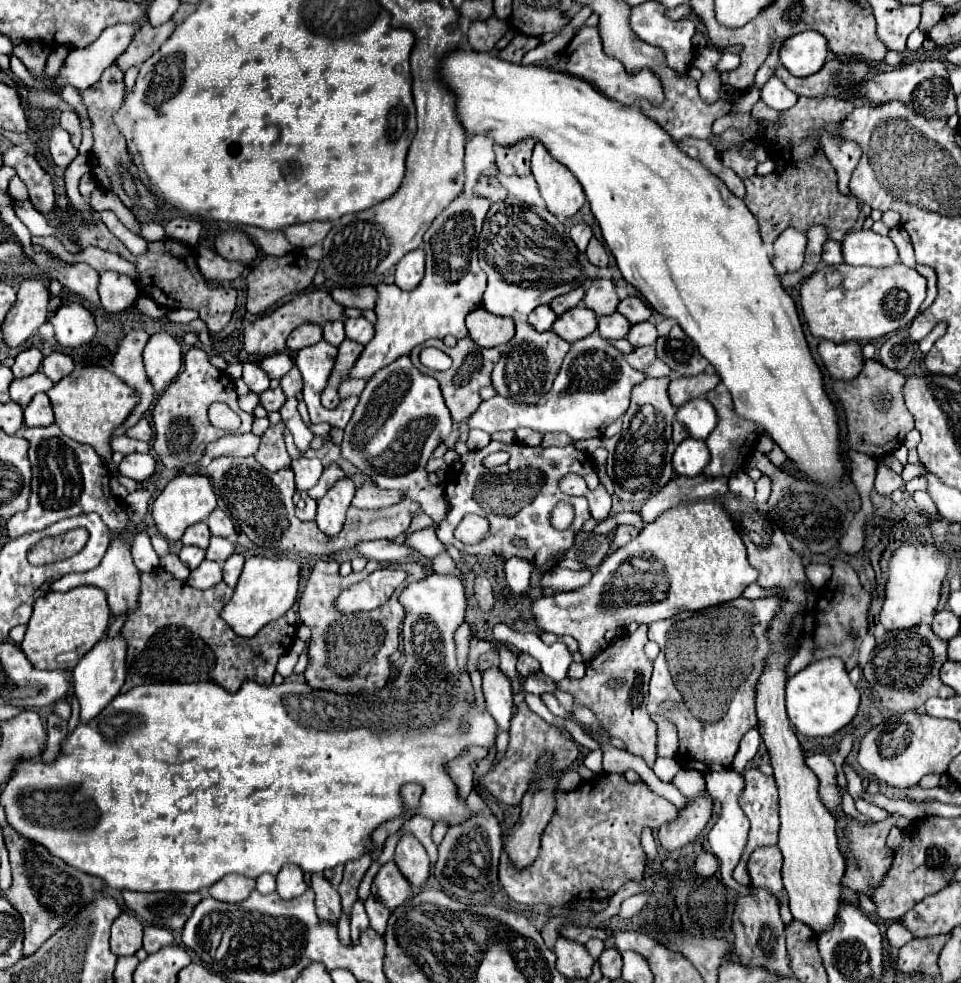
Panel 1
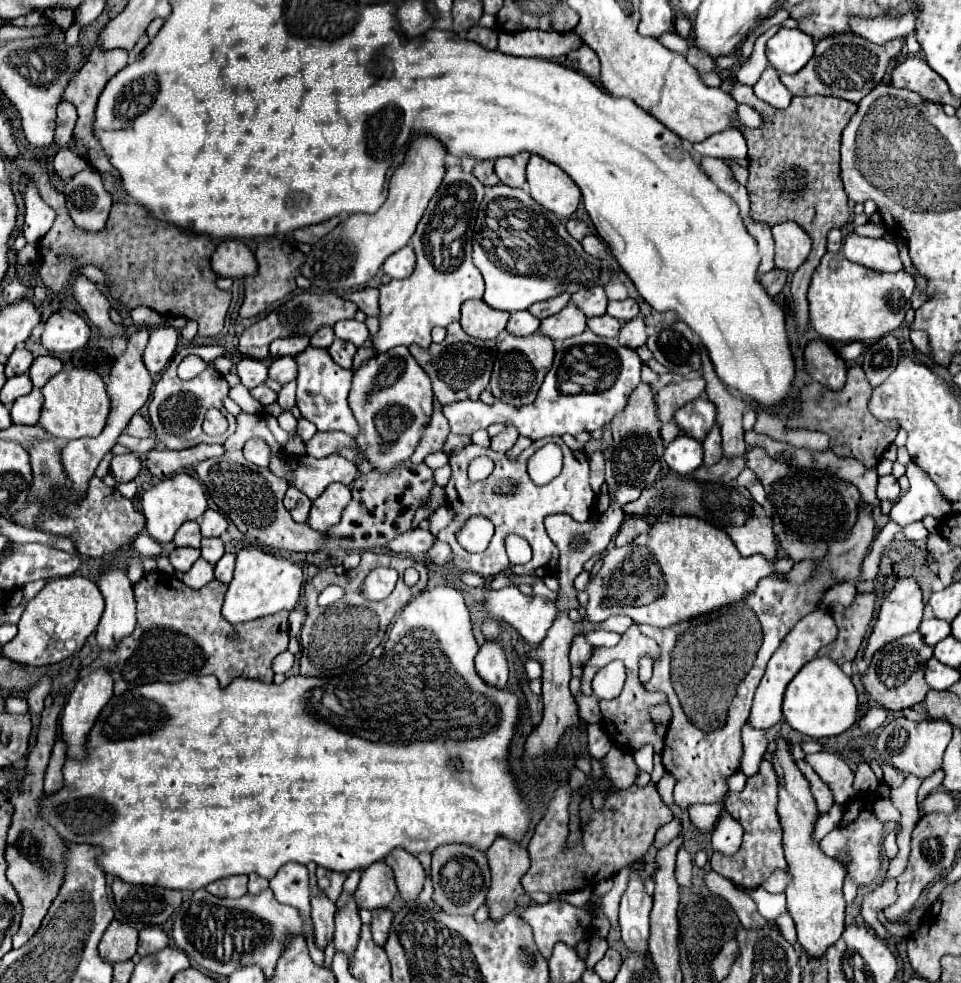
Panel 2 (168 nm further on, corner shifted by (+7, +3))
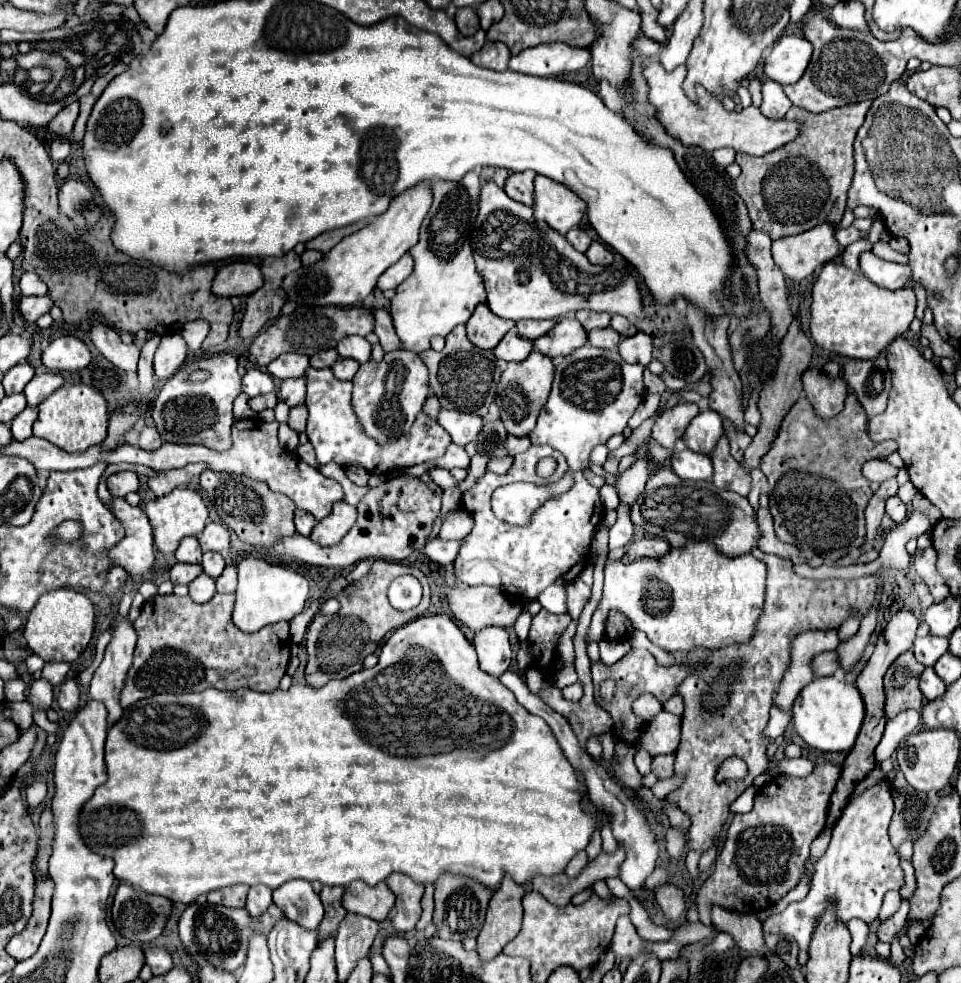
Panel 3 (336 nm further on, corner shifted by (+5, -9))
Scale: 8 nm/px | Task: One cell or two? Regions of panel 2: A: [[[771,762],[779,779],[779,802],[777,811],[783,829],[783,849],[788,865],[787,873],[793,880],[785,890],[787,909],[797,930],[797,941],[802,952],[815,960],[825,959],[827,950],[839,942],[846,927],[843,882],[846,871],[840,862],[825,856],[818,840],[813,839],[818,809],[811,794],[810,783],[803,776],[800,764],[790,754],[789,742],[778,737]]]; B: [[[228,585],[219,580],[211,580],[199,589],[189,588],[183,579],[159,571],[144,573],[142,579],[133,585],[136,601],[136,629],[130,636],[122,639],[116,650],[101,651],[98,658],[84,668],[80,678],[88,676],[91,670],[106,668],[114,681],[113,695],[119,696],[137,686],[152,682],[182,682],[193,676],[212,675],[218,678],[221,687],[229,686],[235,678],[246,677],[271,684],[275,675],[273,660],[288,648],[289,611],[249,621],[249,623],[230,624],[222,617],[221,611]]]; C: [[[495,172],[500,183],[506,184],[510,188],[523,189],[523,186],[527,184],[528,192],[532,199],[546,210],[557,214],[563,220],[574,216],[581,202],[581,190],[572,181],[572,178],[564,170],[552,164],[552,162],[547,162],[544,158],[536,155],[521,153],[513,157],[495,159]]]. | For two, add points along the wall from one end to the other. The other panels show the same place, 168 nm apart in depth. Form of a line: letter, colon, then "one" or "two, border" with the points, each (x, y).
A: one
B: one
C: two, border (531, 155), (525, 168), (526, 183)

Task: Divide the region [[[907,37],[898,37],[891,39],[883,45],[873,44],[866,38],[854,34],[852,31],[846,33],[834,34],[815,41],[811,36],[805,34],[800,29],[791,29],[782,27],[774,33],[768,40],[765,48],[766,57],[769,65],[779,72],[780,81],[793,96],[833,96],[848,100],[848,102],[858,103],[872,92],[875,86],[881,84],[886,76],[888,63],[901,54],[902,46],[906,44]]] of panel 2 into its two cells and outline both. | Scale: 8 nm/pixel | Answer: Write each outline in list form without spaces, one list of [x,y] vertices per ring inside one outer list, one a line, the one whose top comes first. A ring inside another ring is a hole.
[[[782,27],[768,40],[765,48],[769,65],[779,73],[795,74],[815,54],[815,39],[800,29]]]
[[[846,33],[826,36],[816,42],[815,54],[806,66],[795,74],[779,73],[780,81],[793,96],[833,96],[858,103],[881,84],[886,76],[888,63],[901,54],[907,37],[891,39],[883,45],[873,44],[866,38]]]

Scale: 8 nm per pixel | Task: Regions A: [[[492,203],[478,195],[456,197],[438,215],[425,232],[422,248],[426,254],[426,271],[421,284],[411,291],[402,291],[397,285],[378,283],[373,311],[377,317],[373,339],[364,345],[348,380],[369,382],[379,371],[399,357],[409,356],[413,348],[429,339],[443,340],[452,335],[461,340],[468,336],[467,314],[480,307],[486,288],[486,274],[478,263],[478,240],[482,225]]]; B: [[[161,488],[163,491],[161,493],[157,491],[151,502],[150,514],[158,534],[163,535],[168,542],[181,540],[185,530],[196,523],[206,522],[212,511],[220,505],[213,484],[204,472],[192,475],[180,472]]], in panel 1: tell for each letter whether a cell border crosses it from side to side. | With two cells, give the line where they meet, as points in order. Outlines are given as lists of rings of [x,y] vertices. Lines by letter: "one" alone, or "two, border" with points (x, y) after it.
A: one
B: one

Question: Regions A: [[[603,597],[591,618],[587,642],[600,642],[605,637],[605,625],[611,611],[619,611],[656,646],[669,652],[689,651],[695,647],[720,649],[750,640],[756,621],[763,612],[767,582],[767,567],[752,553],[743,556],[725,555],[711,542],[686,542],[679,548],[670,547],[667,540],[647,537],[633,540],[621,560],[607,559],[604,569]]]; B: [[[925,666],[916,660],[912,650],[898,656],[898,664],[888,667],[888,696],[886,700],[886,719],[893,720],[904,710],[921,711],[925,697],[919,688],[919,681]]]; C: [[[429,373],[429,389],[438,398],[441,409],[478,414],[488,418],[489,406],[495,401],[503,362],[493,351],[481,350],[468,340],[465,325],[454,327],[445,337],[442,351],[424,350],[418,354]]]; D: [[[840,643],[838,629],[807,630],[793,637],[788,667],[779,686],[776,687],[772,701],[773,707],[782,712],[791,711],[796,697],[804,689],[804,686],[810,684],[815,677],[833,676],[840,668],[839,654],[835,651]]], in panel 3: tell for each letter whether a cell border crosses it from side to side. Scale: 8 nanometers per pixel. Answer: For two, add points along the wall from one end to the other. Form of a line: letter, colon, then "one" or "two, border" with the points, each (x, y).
A: two, border (671, 547), (666, 553), (658, 557), (640, 556), (628, 563), (620, 560)
B: one
C: one
D: two, border (834, 651), (822, 651), (812, 660), (811, 670), (815, 676)

